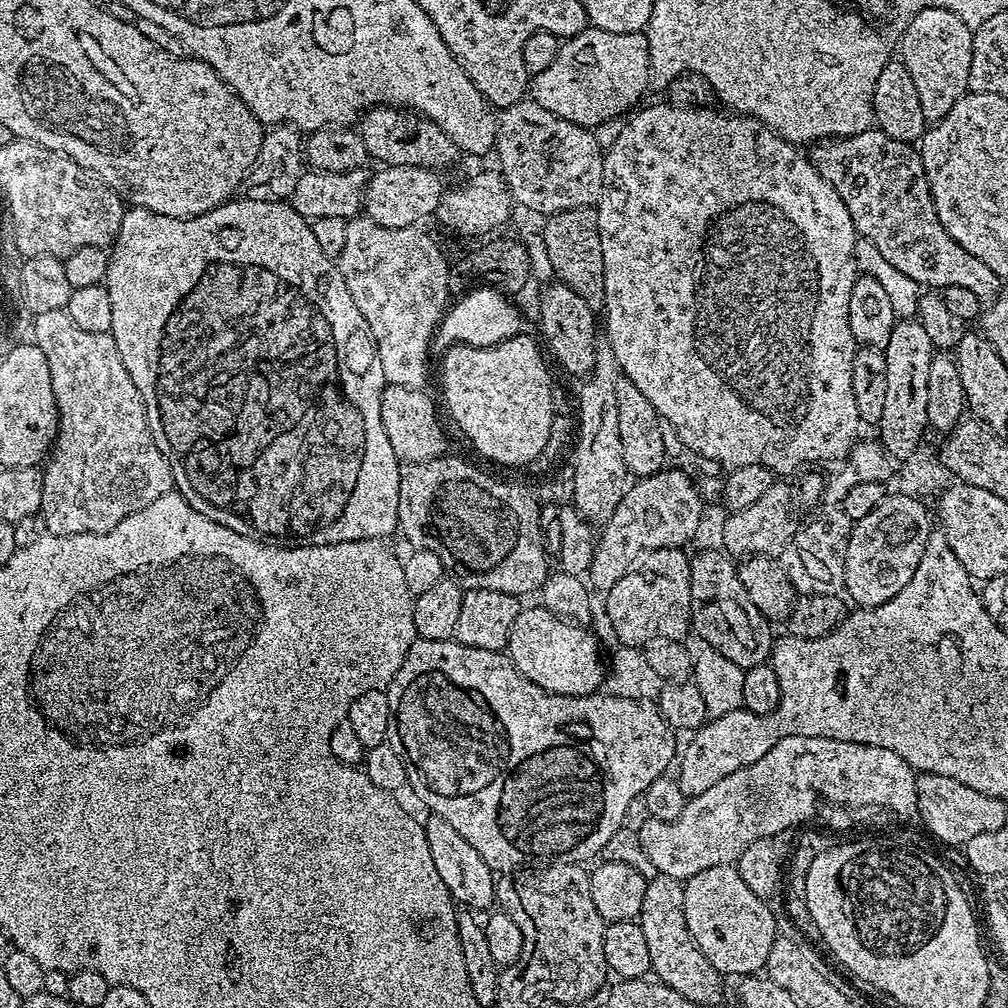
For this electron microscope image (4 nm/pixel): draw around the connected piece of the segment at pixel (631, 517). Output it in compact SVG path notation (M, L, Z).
M668 466L652 476L637 479L625 491L622 502L618 502L618 510L599 529L592 564L586 573L587 583L597 593L608 593L614 582L648 553L659 548L684 548L687 540L695 538L703 516L700 492L682 469Z

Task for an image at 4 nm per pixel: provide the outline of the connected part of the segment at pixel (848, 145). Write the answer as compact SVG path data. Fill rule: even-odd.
M873 126L862 134L829 138L813 143L810 148L810 159L818 174L822 174L822 178L826 178L826 182L830 182L834 190L838 190L838 198L846 202L846 210L850 210L850 218L857 233L874 246L878 246L882 258L886 258L890 266L902 270L906 278L910 278L925 289L940 290L950 286L962 286L967 281L976 291L976 297L982 306L995 302L996 295L1000 292L1001 276L994 274L990 266L986 266L986 262L974 258L970 250L962 250L962 246L958 246L958 242L954 242L954 238L946 234L946 226L938 222L938 210L930 194L926 170L920 161L919 151L913 145L898 142Z

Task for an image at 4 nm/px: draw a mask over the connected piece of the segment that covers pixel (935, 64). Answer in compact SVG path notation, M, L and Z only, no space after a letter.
M941 8L916 12L905 24L908 25L900 36L898 59L906 66L910 79L918 90L922 118L933 125L946 118L946 114L954 110L954 102L969 92L973 29L968 28L966 22L958 18L958 14L950 14L950 10Z

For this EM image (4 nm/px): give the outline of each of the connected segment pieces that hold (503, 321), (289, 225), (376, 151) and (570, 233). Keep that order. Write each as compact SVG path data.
M477 287L459 297L444 313L443 319L432 339L431 351L445 353L456 344L471 348L485 348L500 344L522 331L522 318L519 310L512 306L503 293L489 287Z
M233 198L224 204L219 204L217 208L206 214L191 216L188 220L170 218L166 214L154 214L154 210L145 208L129 207L122 218L122 226L110 245L106 287L110 294L110 307L114 313L111 334L118 346L118 354L122 354L122 366L126 366L130 378L134 378L134 386L138 386L138 394L142 394L150 434L154 434L154 442L167 455L175 491L184 496L186 502L190 506L194 506L194 510L198 510L198 514L206 514L206 518L234 530L234 534L242 534L251 540L271 544L278 548L309 548L310 546L350 542L351 540L379 540L388 538L391 532L397 531L398 482L402 464L396 459L394 446L390 446L390 438L386 438L386 430L382 426L382 394L386 387L386 381L382 374L382 358L378 358L376 343L370 334L366 318L362 318L362 310L358 310L358 306L354 306L354 298L350 298L350 290L346 290L346 282L340 275L333 257L322 254L318 241L314 239L311 223L304 220L302 214L295 212L291 203L282 200Z
M377 106L367 109L358 122L358 131L362 142L366 142L366 150L373 161L377 160L377 165L393 168L394 166L406 166L413 164L415 168L431 168L433 170L444 170L447 164L452 164L462 156L460 148L438 126L433 120L428 120L420 113L411 110L401 110L395 106Z
M595 207L562 210L547 217L543 224L542 237L547 257L550 258L550 266L553 267L552 276L559 283L570 286L570 290L574 290L574 294L578 294L578 298L584 299L586 306L590 306L592 312L603 313L606 302L606 266L602 262L602 238L598 234L598 214Z

